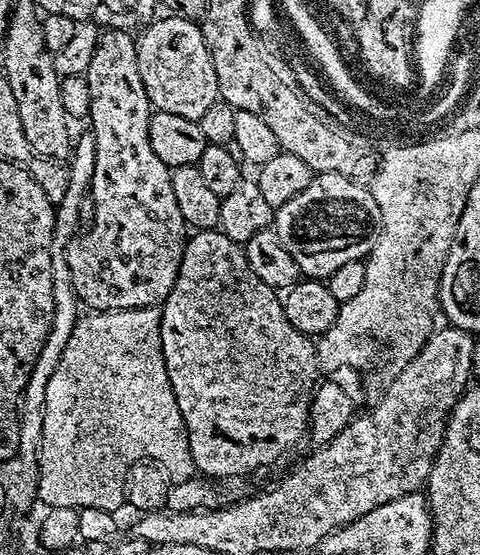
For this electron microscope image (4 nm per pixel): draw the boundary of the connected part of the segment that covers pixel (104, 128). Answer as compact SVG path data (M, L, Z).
M117 28L114 32L105 32L96 41L93 57L90 60L89 68L84 72L84 77L89 82L91 90L91 106L87 124L93 127L93 190L91 186L91 200L93 196L93 225L89 228L86 236L77 234L68 246L66 246L67 265L70 266L71 278L73 279L73 289L79 294L82 305L86 304L86 309L99 312L108 312L119 308L152 308L160 305L173 288L173 283L177 277L177 271L181 265L181 255L185 249L187 239L187 225L183 214L179 214L179 206L175 203L175 190L171 190L172 171L166 164L159 162L155 155L155 150L151 150L151 138L149 137L149 118L151 115L151 105L147 98L147 90L143 86L143 78L139 78L139 62L137 61L137 42L134 33L124 32Z

